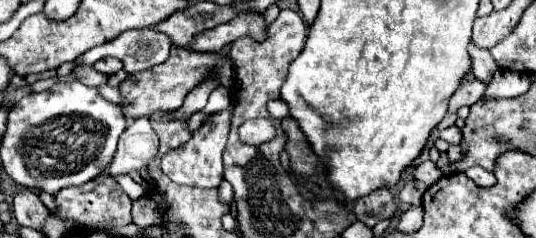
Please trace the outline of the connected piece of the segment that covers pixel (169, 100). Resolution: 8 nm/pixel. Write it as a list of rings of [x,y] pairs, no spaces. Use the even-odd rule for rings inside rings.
[[[172,48],[170,56],[164,64],[154,66],[154,70],[144,70],[142,74],[132,74],[120,84],[120,94],[124,96],[126,104],[122,106],[126,118],[140,118],[144,114],[152,112],[172,112],[178,110],[186,98],[186,94],[202,84],[206,78],[214,76],[220,86],[230,88],[234,82],[234,62],[222,54],[204,54],[204,52],[194,52],[194,50],[182,50],[182,48]]]

